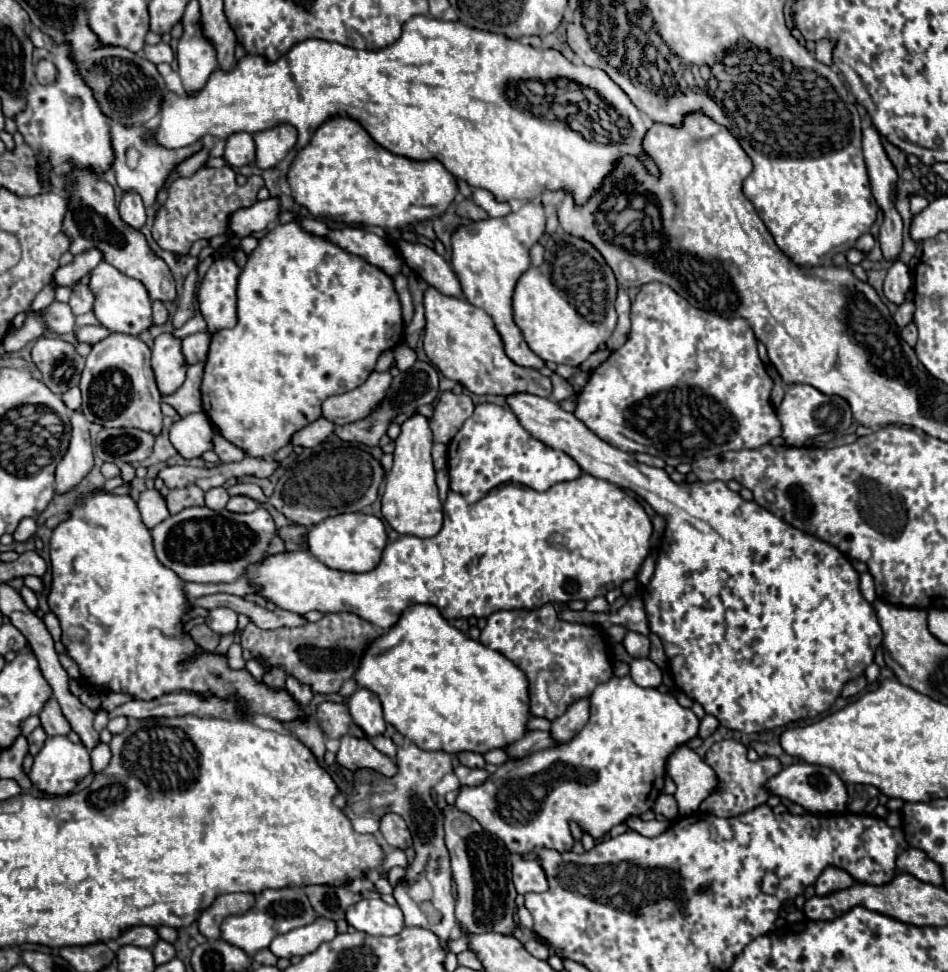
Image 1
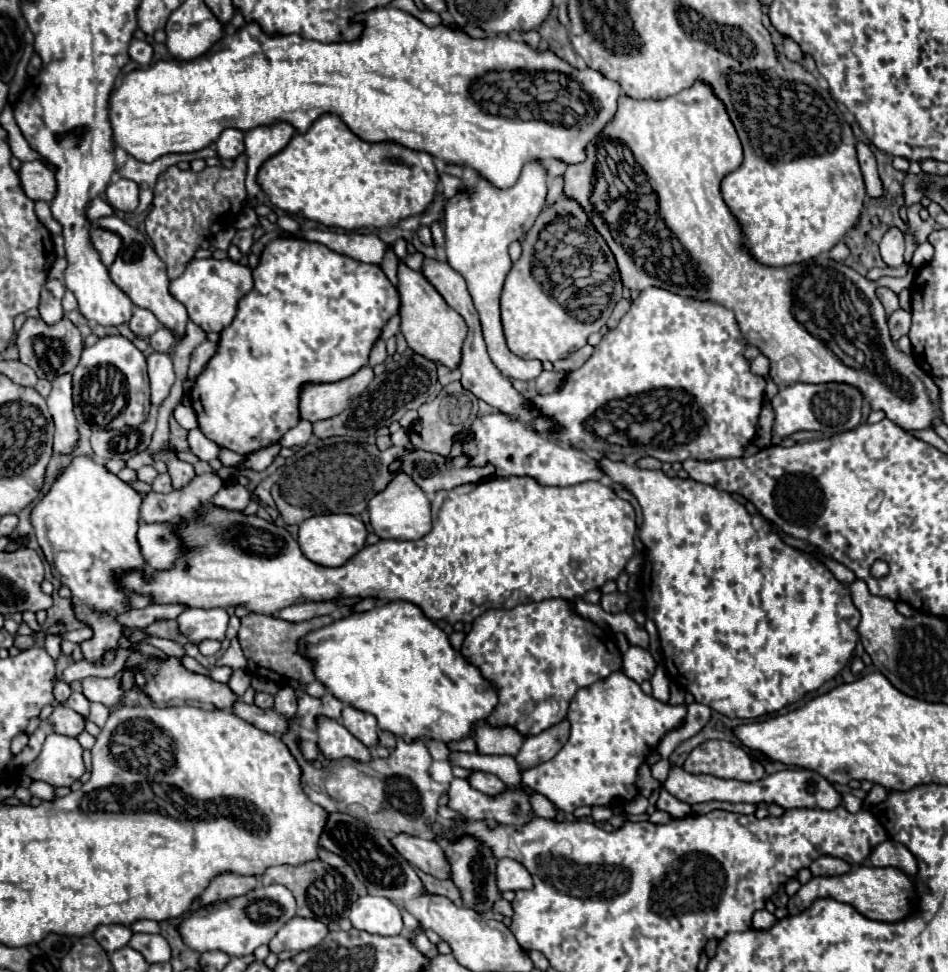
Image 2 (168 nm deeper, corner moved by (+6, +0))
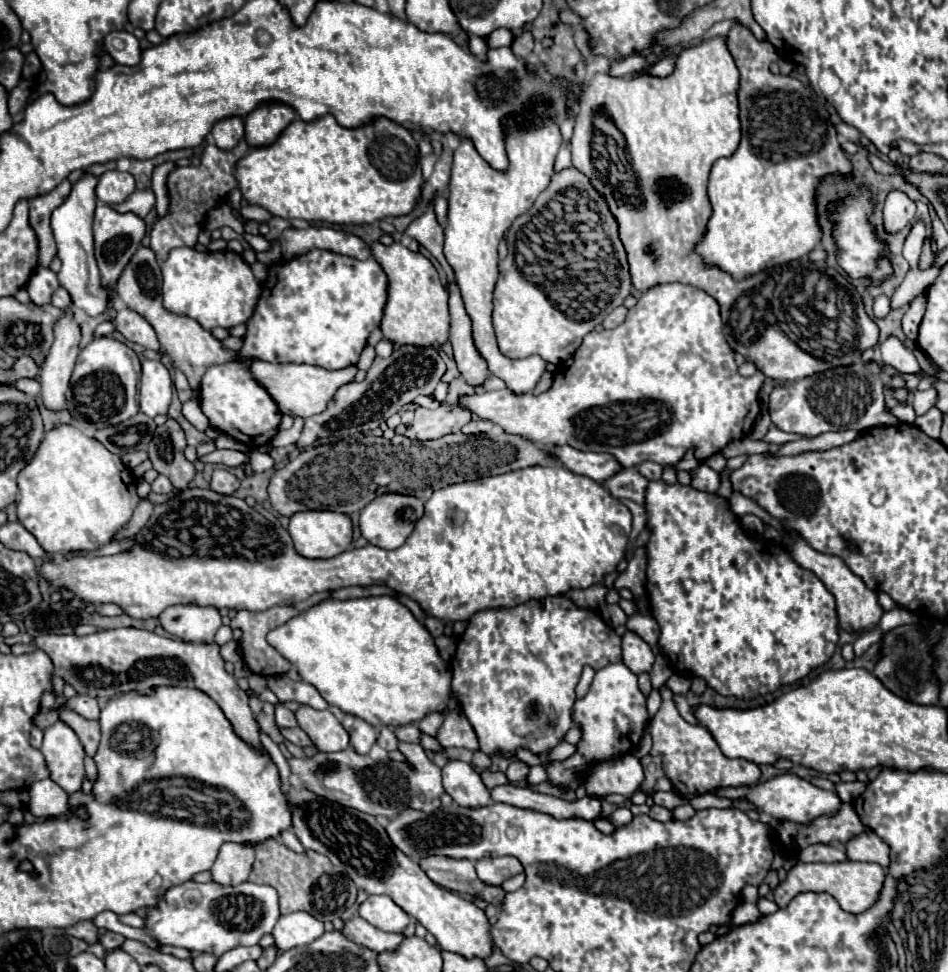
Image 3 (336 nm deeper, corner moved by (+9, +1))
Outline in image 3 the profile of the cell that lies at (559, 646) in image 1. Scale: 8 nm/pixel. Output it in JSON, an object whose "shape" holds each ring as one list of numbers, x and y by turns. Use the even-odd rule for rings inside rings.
{"shape":[[546,597,544,605,528,601,514,609,480,611,470,619,470,625,450,661,452,693,478,737,480,751,488,757,516,759,516,751,520,747,534,755,546,755,564,741,566,731,574,725,574,687,584,665,598,671,610,663,618,663,620,659,620,637,604,623,600,613,580,609,566,597]]}

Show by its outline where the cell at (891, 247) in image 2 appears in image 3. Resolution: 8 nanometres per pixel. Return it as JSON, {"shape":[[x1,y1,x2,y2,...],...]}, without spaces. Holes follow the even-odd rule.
{"shape":[[894,189,886,195,884,201,884,229,894,233,906,227,914,219,916,203,902,191]]}

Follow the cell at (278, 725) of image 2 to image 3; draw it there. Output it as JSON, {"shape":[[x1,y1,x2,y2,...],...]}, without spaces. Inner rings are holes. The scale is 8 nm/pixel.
{"shape":[[294,727,294,729,282,729,282,735,284,735,284,739,292,741,294,745,300,745,300,747,310,747,310,745,312,745,310,737,308,737,300,727]]}

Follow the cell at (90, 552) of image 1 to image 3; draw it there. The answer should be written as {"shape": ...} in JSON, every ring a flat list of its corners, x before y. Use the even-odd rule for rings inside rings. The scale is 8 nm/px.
{"shape":[[68,423,44,433,32,461,18,475,18,487,18,521,52,555,106,545,130,521,140,501,134,475,120,457]]}

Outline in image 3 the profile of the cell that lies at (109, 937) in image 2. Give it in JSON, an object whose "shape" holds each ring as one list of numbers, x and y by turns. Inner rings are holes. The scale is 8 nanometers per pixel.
{"shape":[[78,921,70,927,64,927,64,933,76,939,84,939,86,943,98,943,98,929,94,927,92,921]]}

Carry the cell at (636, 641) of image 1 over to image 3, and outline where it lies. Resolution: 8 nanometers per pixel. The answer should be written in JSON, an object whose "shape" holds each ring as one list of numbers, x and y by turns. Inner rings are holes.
{"shape":[[636,613,628,619,626,627,630,631,636,631,648,645,656,645,658,643,658,635,660,635,660,627,656,623,656,619,652,615,642,615,642,613]]}

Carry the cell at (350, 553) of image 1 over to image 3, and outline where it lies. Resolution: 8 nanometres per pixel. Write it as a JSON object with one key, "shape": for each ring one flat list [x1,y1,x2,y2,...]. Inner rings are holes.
{"shape":[[300,511,290,517,288,533,302,557,330,559,350,547,352,521,346,513]]}

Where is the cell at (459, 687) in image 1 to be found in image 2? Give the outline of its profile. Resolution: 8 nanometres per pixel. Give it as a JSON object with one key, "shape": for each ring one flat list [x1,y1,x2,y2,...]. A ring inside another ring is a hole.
{"shape":[[397,600,397,602,387,602,383,606,375,606,373,610,369,612,363,612,363,614,351,614,347,618,339,618,335,620,333,624,329,626,323,626,311,634,307,634,303,640,301,640,301,652,307,656,307,658,313,658,315,662,315,670,317,670,317,680,323,682,327,686,327,690,337,696,341,702,347,702,363,712,369,712,377,718,377,726,381,730,387,730,387,732,393,732,395,736,401,736,405,742,415,742,415,740,443,740,443,742,457,742,457,740,463,740,467,736,473,736,473,726,481,720,487,720,493,710,497,708,497,700,499,700,499,694,497,694,497,688,487,682,483,676,481,676,481,670,477,670,477,666,473,666,471,662,465,660,465,656,461,656,461,652,457,652,451,644,449,644,449,638,447,634,435,626,427,616,423,616,423,610,411,602,405,602,405,600]]}

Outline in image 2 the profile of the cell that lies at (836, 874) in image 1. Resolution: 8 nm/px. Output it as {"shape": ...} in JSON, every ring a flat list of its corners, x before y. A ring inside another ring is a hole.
{"shape":[[821,856,811,864,809,870,813,876,841,876,841,874,847,874,851,870,851,866,841,858]]}

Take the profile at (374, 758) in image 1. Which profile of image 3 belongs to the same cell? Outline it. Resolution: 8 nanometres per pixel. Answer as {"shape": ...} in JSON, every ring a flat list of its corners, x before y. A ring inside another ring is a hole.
{"shape":[[300,705,294,713,298,725,310,735,314,745,322,751,338,751,350,745,346,729,330,711,318,711,308,705]]}

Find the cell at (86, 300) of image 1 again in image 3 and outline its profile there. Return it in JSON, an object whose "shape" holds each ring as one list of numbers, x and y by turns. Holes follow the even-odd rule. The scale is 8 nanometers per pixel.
{"shape":[[58,287,56,291,54,291,54,295,52,295,52,301,50,301,52,305,56,305,56,307,60,307,60,309,64,309,66,305,70,305,72,303,72,299,70,299,70,295,68,295,68,291,64,289,64,287]]}

